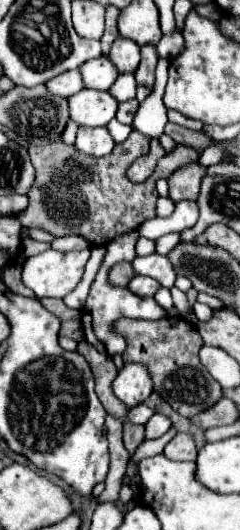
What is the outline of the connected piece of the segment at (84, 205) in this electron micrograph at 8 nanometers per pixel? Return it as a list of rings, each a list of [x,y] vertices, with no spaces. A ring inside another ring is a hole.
[[[135,130],[125,142],[115,144],[111,154],[101,158],[87,158],[73,146],[65,146],[59,140],[47,146],[29,146],[29,154],[37,178],[35,186],[31,186],[27,194],[29,206],[23,214],[19,214],[19,222],[25,228],[43,228],[53,236],[81,234],[91,246],[105,246],[115,236],[137,230],[145,220],[155,218],[155,204],[159,198],[155,182],[191,162],[193,154],[199,152],[189,146],[177,146],[173,152],[159,158],[155,172],[141,184],[131,182],[125,174],[141,154],[149,154],[149,138]],[[77,188],[81,194],[77,194]]]

